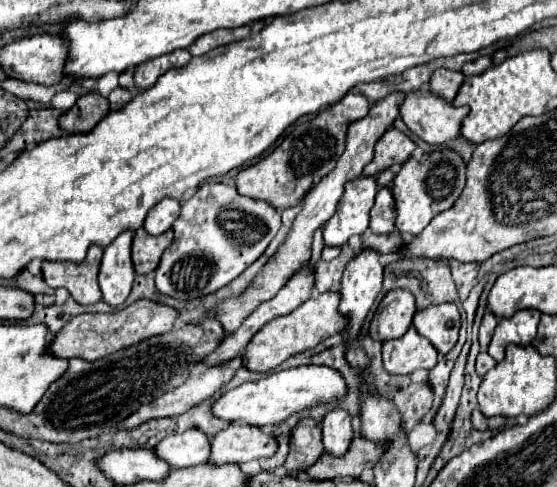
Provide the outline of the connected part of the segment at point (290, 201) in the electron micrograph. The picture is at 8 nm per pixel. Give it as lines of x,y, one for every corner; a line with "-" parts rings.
350,91
344,95
344,99
320,111
314,119
298,123
270,155
262,157
258,163
250,167
244,167
236,175
238,191
246,197
268,201
278,211
300,205
306,193
312,189
312,185
316,185
322,177
326,177
334,169
338,157
344,153
348,125
366,117
368,109
370,109
368,99
362,93

